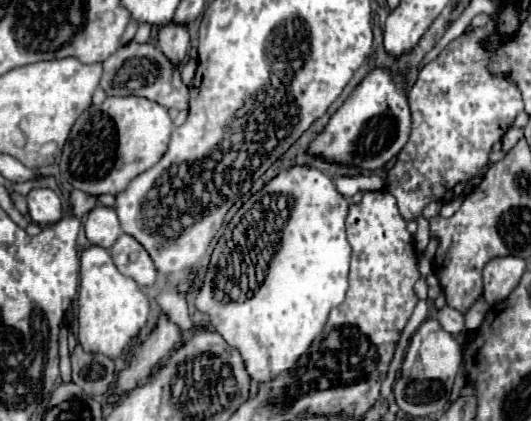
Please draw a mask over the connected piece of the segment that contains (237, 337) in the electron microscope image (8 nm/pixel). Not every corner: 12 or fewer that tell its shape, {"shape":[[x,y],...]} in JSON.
{"shape":[[314,166],[234,214],[196,308],[256,382],[344,302],[348,198]]}

